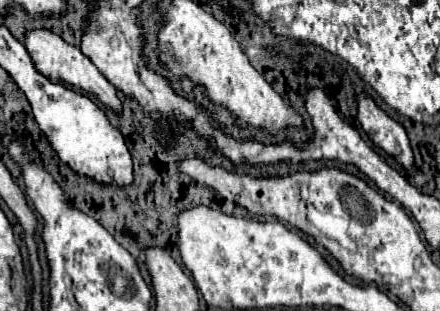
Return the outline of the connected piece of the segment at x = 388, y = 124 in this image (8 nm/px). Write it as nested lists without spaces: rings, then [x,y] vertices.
[[[366,94],[356,96],[356,100],[358,100],[358,120],[366,134],[372,138],[372,142],[380,146],[388,156],[392,156],[394,162],[400,164],[404,170],[412,170],[414,154],[406,130],[396,120],[386,116]]]

